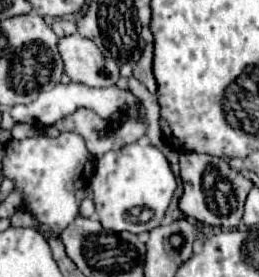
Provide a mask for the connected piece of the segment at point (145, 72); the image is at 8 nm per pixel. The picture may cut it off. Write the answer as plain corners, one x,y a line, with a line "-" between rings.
153,43
146,44
140,59
138,59
138,63
136,63
136,67
134,67
134,77
142,85
146,85
146,89
152,91
152,93
156,91
156,83
154,83
154,75
152,72
153,51

